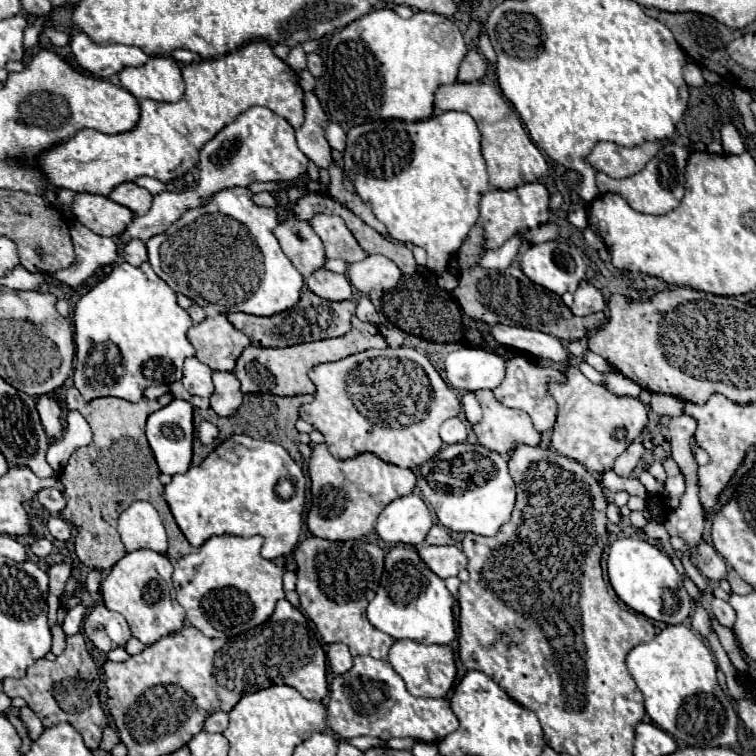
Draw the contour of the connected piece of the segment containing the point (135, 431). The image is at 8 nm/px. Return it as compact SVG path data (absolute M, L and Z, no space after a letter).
M75 387L67 389L67 411L79 411L93 429L93 441L73 451L69 463L59 477L65 485L63 495L67 499L63 517L69 519L69 523L73 523L77 529L77 535L73 539L75 553L87 567L109 571L125 555L125 545L117 535L117 517L121 515L125 505L139 499L153 503L153 507L159 511L169 535L167 557L171 561L177 561L179 557L195 551L195 547L177 527L167 507L167 501L163 497L163 485L159 483L159 469L145 437L147 417L169 405L173 399L173 393L165 393L157 401L149 401L143 397L139 403L131 403L119 397L99 397L93 401L85 401Z

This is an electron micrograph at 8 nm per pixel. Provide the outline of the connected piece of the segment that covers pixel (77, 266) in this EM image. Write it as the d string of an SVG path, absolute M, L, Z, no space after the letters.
M73 223L71 239L75 245L75 255L77 255L75 263L69 269L51 273L53 279L57 279L69 287L81 285L87 277L91 277L95 273L95 269L109 265L117 259L115 241L93 233L91 229L87 229L81 223Z

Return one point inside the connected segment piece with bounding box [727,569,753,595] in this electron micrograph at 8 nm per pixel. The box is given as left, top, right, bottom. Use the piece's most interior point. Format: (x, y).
(737, 584)

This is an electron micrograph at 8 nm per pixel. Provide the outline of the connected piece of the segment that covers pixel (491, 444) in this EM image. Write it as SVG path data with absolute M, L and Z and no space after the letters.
M489 389L475 395L483 407L483 419L473 425L473 431L483 447L509 455L517 445L539 445L541 433L533 427L525 411L501 405Z

